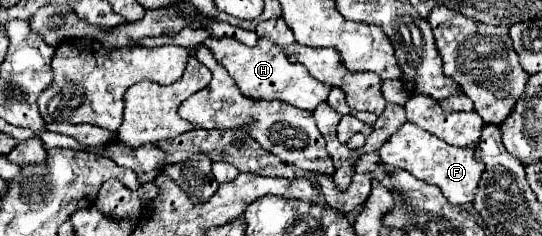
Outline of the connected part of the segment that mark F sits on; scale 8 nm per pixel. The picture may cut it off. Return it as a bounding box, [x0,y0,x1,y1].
[380,123,484,205]

